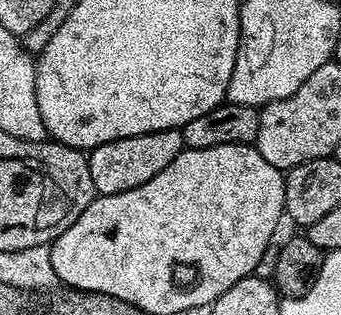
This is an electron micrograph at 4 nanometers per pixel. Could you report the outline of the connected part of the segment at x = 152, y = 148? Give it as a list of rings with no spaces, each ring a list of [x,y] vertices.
[[[181,130],[144,133],[136,137],[120,137],[120,141],[108,141],[93,148],[88,155],[88,169],[92,172],[92,185],[98,195],[128,193],[144,181],[152,181],[156,173],[168,169],[172,161],[184,150]]]

